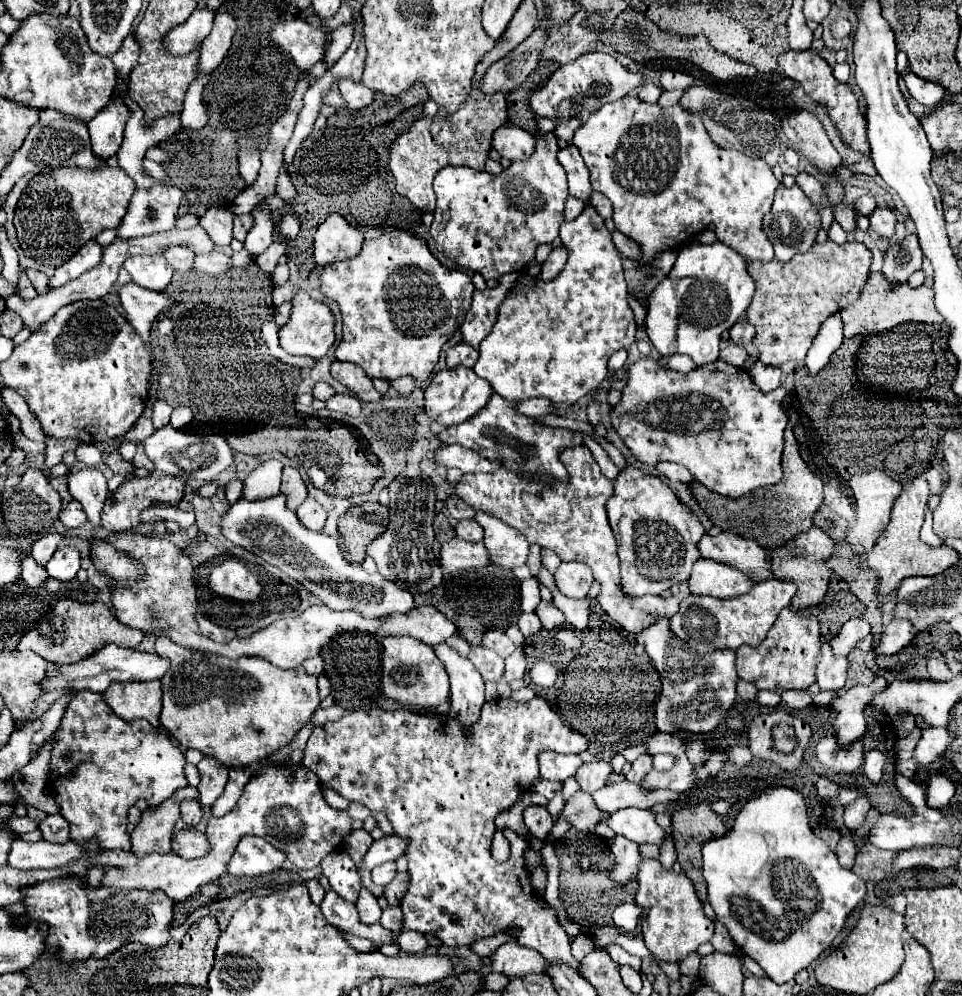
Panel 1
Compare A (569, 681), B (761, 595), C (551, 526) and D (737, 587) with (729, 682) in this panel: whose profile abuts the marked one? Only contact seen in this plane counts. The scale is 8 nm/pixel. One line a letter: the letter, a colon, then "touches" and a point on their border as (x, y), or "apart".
A: touches (660, 688)
B: touches (691, 647)
C: touches (651, 625)
D: apart

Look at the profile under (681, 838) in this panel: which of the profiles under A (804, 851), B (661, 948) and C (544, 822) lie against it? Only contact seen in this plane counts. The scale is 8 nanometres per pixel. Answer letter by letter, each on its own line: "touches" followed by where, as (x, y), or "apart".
A: touches (701, 861)
B: touches (694, 886)
C: apart

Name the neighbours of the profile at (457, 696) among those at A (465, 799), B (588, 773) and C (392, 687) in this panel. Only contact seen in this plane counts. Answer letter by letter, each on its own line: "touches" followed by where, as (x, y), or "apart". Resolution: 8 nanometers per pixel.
A: touches (461, 720)
B: apart
C: touches (444, 670)

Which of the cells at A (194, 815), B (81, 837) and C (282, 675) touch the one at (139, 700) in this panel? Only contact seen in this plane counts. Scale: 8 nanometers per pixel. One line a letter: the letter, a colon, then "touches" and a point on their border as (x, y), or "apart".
A: apart
B: touches (125, 719)
C: touches (161, 703)

